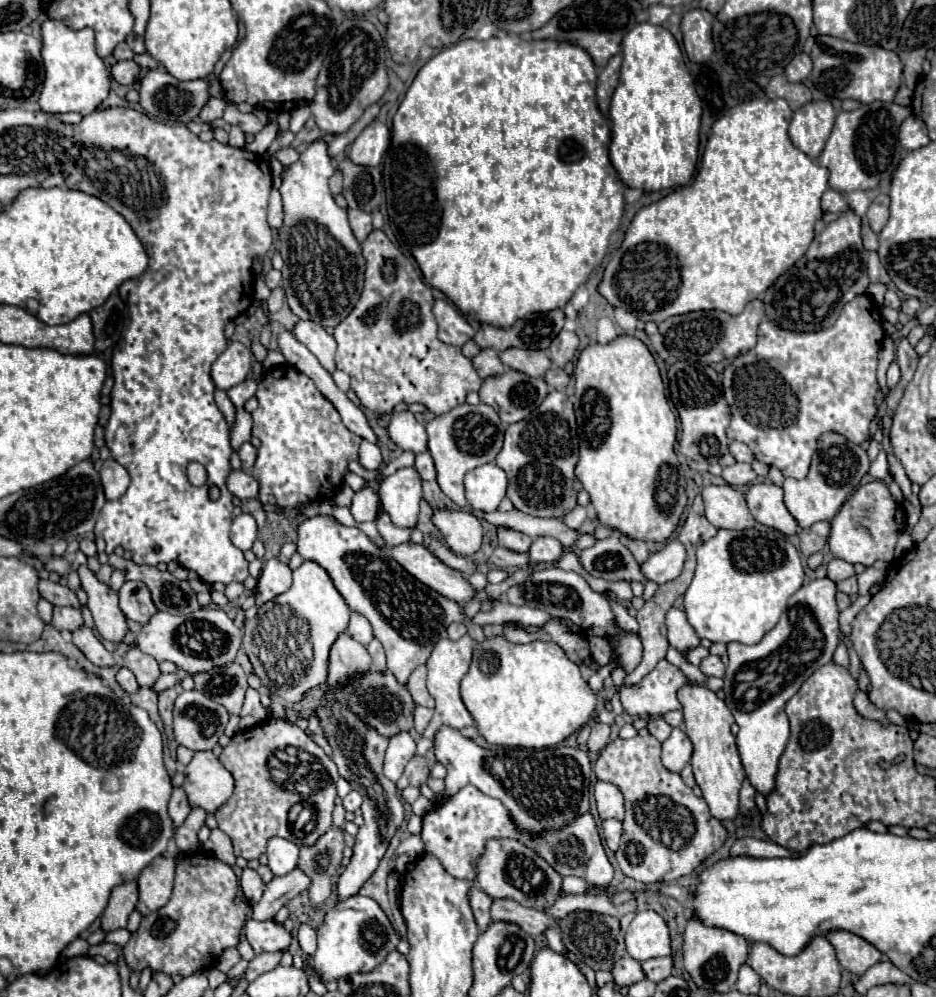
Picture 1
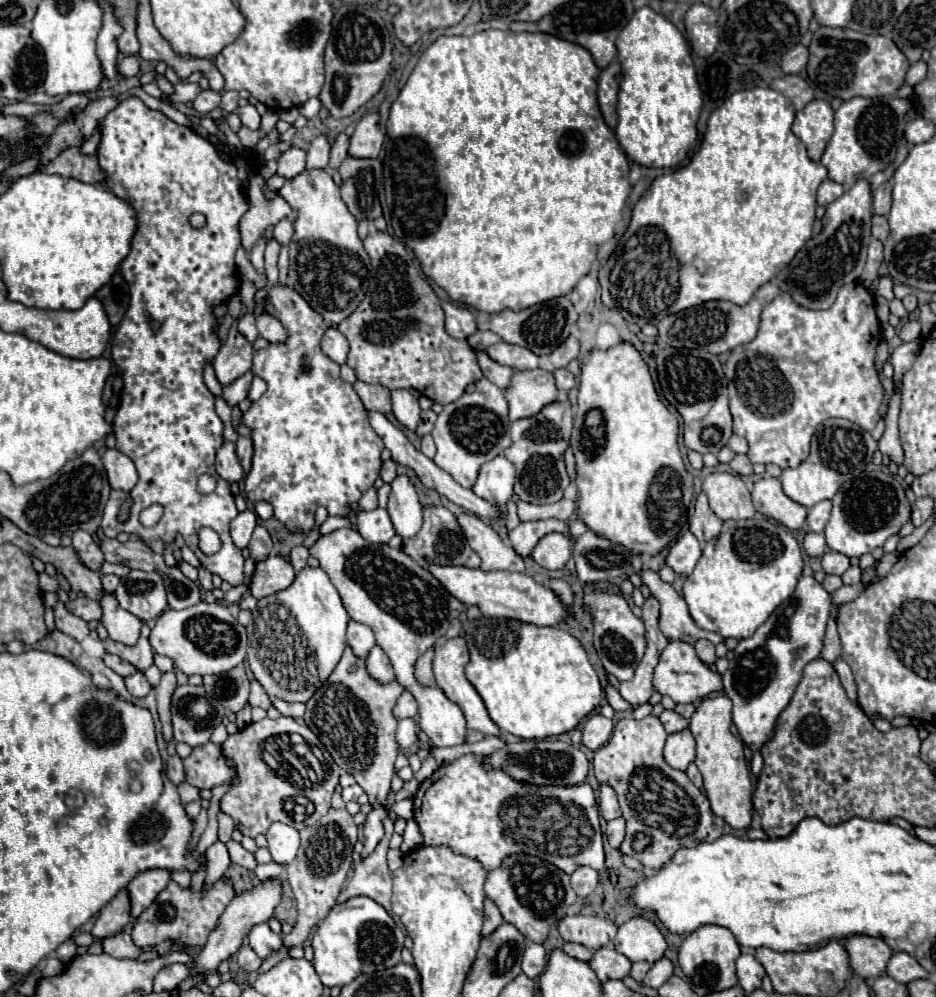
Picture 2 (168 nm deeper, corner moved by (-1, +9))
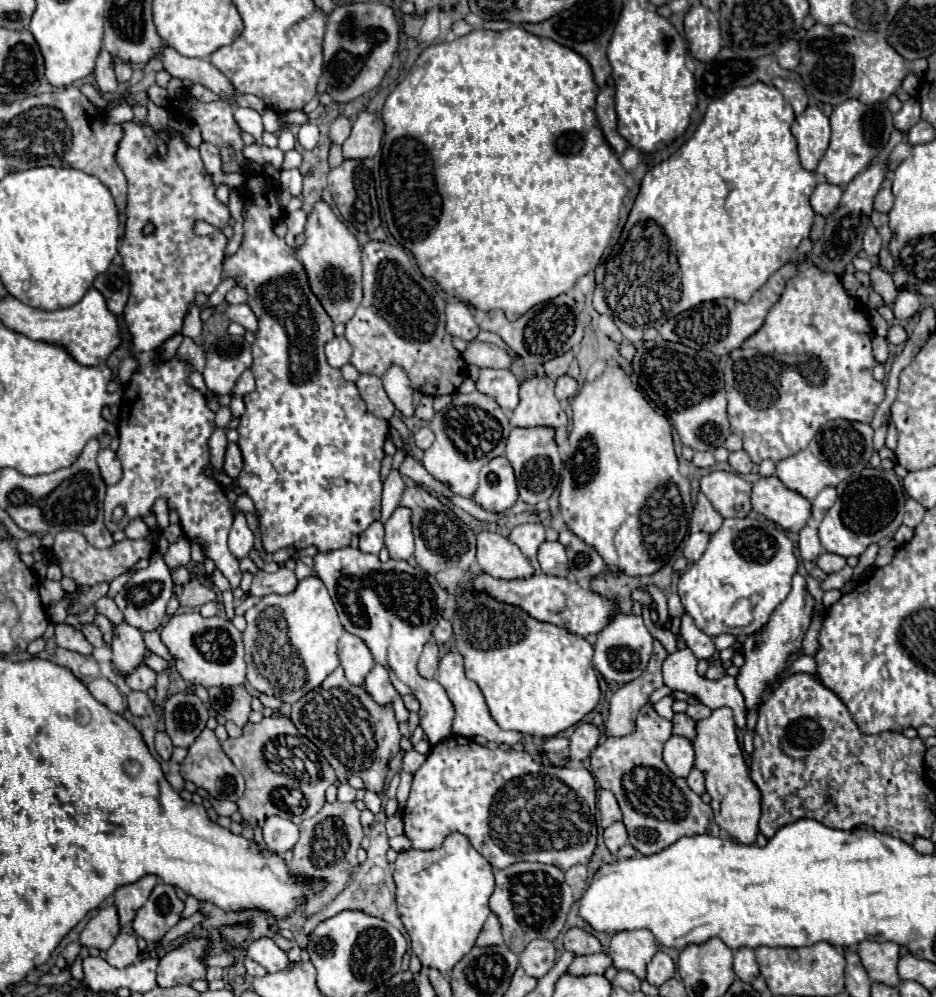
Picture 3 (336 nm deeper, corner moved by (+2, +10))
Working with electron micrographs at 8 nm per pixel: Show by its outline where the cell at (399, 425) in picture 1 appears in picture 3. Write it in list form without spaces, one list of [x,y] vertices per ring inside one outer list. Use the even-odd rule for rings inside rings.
[[[390,366],[386,374],[382,376],[382,384],[384,384],[388,398],[394,402],[396,410],[402,412],[404,416],[412,416],[414,414],[412,386],[410,386],[406,372],[400,366]]]

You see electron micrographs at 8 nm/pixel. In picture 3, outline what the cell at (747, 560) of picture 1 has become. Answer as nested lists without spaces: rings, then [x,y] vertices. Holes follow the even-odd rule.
[[[726,518],[722,528],[712,534],[704,556],[682,574],[678,582],[678,594],[686,612],[694,618],[696,628],[706,632],[708,636],[714,638],[720,634],[754,634],[768,622],[774,608],[788,596],[796,568],[798,562],[794,556],[792,542],[772,520]]]

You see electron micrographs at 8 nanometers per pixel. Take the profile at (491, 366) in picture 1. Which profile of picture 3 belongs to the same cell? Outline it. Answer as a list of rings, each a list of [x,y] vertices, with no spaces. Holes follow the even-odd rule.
[[[484,368],[476,380],[476,390],[492,396],[504,410],[514,410],[518,406],[518,386],[520,382],[510,370]]]

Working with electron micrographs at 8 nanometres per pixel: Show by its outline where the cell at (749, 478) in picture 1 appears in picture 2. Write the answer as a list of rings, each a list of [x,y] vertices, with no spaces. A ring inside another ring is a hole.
[[[735,455],[735,459],[729,465],[731,465],[731,469],[737,475],[751,475],[753,473],[753,465],[751,465],[751,461],[749,461],[747,455]]]

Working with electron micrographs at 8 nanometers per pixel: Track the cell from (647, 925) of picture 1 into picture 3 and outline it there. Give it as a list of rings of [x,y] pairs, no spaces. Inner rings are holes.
[[[626,930],[626,932],[616,932],[612,936],[608,956],[612,958],[616,970],[632,972],[640,980],[644,980],[646,966],[656,952],[658,944],[650,930]]]

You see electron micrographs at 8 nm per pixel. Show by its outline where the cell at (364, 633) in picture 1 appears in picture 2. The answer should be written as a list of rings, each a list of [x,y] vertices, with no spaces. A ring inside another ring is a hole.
[[[351,619],[349,627],[347,627],[347,643],[355,655],[367,657],[369,649],[375,645],[373,629],[369,629],[369,625],[361,625],[359,621]]]

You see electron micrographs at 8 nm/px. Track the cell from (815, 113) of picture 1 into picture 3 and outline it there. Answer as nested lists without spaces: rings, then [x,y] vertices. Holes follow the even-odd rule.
[[[808,106],[802,116],[792,124],[792,134],[798,140],[800,164],[804,170],[814,172],[830,142],[830,122],[818,106]]]

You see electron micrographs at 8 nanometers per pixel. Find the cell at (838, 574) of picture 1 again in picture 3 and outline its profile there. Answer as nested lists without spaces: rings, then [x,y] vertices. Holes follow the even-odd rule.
[[[822,552],[818,558],[816,558],[816,566],[820,570],[824,570],[826,574],[834,574],[834,572],[840,572],[844,566],[846,566],[846,558],[838,556],[838,554],[830,554],[830,552]]]

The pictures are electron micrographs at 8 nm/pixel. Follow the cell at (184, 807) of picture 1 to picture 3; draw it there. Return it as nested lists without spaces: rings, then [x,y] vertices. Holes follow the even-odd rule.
[[[156,732],[156,740],[154,740],[154,744],[156,744],[156,752],[164,758],[164,760],[170,760],[170,756],[172,756],[172,742],[170,742],[170,738],[166,736],[166,732]]]

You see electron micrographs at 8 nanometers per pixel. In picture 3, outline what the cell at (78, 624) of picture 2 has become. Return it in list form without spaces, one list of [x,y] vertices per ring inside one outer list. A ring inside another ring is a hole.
[[[58,624],[56,626],[56,644],[60,648],[66,648],[66,650],[72,650],[72,652],[78,652],[78,654],[92,654],[94,646],[84,638],[84,634],[80,630],[74,630],[72,626],[66,626],[66,624]]]

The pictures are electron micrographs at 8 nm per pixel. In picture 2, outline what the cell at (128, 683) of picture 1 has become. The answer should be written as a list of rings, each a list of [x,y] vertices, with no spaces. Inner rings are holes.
[[[135,671],[133,675],[125,677],[125,685],[127,685],[127,691],[133,695],[133,697],[145,697],[151,689],[149,681],[145,679],[145,675],[141,671]]]

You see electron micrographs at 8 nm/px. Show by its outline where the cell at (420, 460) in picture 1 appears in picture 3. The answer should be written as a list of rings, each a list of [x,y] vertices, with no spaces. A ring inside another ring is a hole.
[[[424,426],[424,428],[420,428],[414,436],[414,442],[416,442],[416,446],[420,448],[420,450],[426,450],[426,448],[430,448],[430,444],[434,442],[434,434],[432,434],[432,430],[428,428],[428,426]]]

